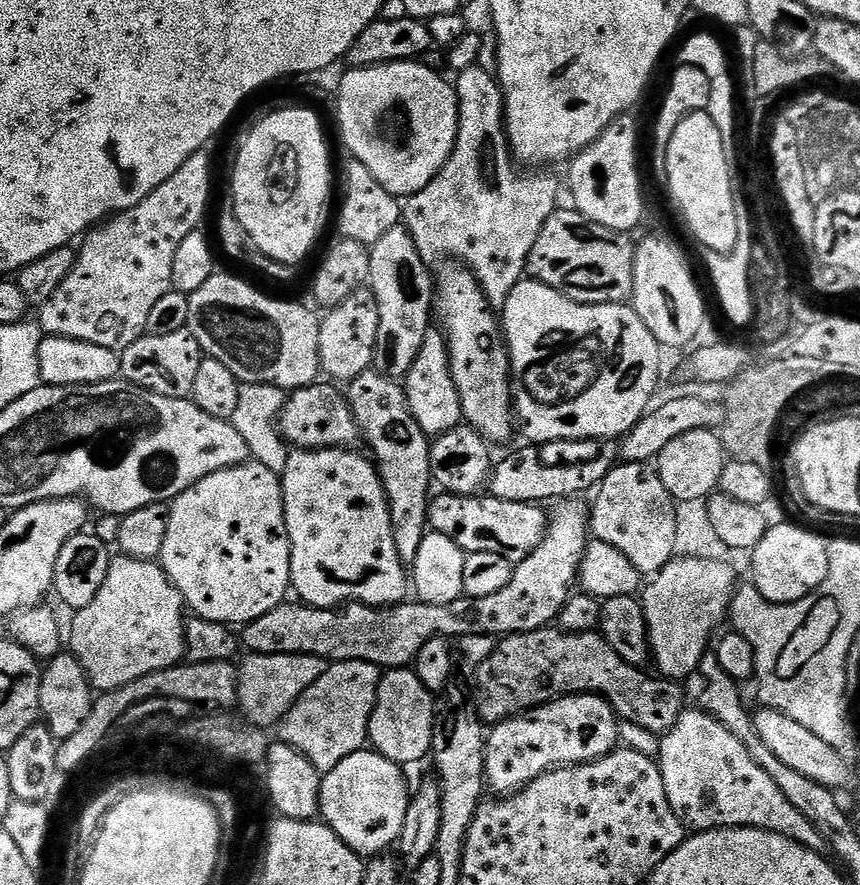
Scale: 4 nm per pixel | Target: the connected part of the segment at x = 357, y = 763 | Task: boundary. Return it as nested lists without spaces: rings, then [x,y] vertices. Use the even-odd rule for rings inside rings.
[[[370,748],[350,754],[321,777],[319,815],[328,828],[338,834],[362,858],[374,858],[399,841],[406,810],[411,800],[411,787],[405,769]]]

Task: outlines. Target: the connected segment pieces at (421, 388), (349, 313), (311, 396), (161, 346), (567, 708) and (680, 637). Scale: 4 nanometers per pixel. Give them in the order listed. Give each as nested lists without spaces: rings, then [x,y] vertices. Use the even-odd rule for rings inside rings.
[[[430,330],[426,334],[422,350],[418,350],[418,358],[414,358],[414,366],[410,366],[402,383],[410,414],[414,414],[414,422],[418,422],[418,426],[422,426],[422,430],[430,438],[454,430],[464,420],[458,388],[454,386],[454,378],[450,374],[448,342],[443,332]]]
[[[371,287],[354,290],[346,302],[323,313],[318,330],[318,354],[323,375],[329,381],[347,382],[373,367],[372,359],[378,342],[378,302]]]
[[[328,382],[297,388],[287,397],[278,421],[279,433],[293,449],[361,447],[362,437],[348,405],[345,393]],[[324,383],[324,384],[323,384]],[[332,387],[332,388],[331,388]]]
[[[187,328],[178,330],[178,334],[158,334],[157,336],[139,336],[129,348],[119,353],[120,376],[129,384],[166,398],[187,400],[194,390],[194,377],[198,366],[206,359],[198,346],[198,338]]]
[[[591,694],[562,696],[541,708],[511,716],[487,733],[484,754],[486,784],[496,794],[518,792],[552,768],[588,764],[616,751],[620,743],[618,717],[604,697]]]
[[[681,555],[647,581],[642,605],[648,624],[648,647],[651,659],[654,662],[656,659],[655,671],[661,677],[680,682],[683,676],[691,672],[693,675],[699,669],[705,652],[713,643],[712,631],[723,620],[725,623],[729,615],[737,587],[738,577],[726,562]]]

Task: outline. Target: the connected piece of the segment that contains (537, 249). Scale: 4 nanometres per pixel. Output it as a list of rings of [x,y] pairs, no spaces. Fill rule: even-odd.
[[[557,210],[546,222],[546,226],[542,226],[542,234],[538,234],[538,242],[534,242],[530,250],[526,272],[531,279],[558,290],[563,296],[579,304],[622,304],[632,299],[635,253],[635,247],[627,234],[598,226],[598,222],[590,222],[590,218],[586,218],[581,212]]]

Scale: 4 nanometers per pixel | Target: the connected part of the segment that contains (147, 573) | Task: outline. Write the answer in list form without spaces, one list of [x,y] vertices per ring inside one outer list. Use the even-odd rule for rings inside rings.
[[[117,555],[109,563],[102,590],[90,606],[75,609],[73,629],[66,639],[97,693],[112,692],[146,674],[173,668],[185,659],[186,605],[159,563]]]

